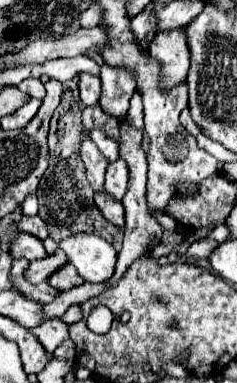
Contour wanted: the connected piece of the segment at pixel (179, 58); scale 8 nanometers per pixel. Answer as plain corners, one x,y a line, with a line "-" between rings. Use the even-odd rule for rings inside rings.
185,28
157,32
149,46
149,54
155,56
163,66
163,88
171,88
175,82
181,82
187,76
191,64

